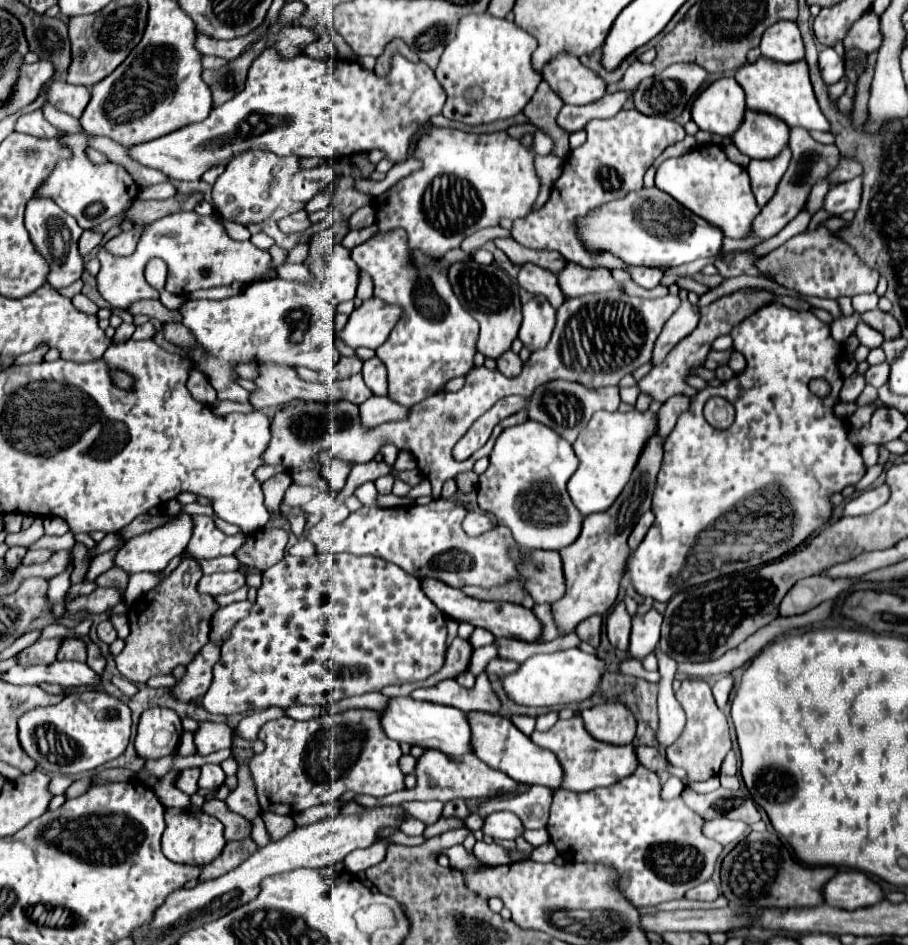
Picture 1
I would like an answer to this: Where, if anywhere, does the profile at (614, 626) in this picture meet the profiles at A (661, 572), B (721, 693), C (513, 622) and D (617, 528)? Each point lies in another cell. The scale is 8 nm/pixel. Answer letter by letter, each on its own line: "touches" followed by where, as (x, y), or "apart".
A: apart
B: apart
C: apart
D: touches (613, 605)

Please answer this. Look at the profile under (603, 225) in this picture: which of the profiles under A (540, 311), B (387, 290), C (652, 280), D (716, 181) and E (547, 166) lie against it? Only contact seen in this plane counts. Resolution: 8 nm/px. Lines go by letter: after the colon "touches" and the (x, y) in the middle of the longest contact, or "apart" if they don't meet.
A: apart
B: apart
C: touches (648, 266)
D: touches (690, 210)
E: apart

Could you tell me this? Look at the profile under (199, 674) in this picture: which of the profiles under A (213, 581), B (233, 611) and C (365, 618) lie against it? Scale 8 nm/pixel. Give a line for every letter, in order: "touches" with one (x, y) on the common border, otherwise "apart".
A: apart
B: touches (215, 642)
C: touches (212, 675)

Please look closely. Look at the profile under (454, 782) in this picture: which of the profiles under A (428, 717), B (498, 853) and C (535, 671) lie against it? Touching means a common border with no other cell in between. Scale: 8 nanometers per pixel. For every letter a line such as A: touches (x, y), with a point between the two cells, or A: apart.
A: touches (448, 754)
B: apart
C: apart

